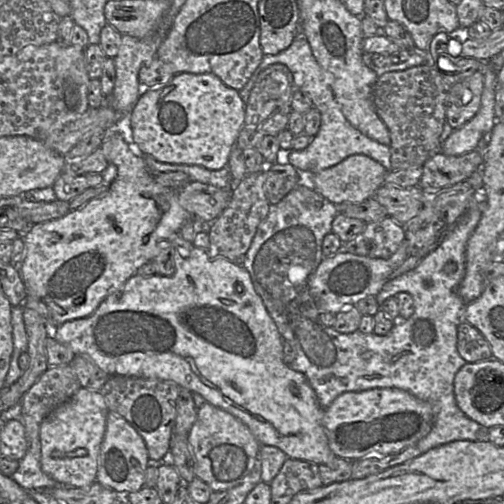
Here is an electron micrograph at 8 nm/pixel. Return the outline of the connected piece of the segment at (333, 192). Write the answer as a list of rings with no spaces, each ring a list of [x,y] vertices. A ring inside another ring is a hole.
[[[355,154],[317,174],[300,172],[300,182],[312,175],[315,191],[333,204],[359,204],[373,197],[377,189],[384,184],[386,173],[387,170],[374,159],[363,154]]]

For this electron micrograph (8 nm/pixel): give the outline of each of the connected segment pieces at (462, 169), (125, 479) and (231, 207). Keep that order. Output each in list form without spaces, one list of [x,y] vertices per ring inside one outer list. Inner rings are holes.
[[[478,151],[459,156],[439,152],[423,165],[419,186],[423,191],[437,191],[467,180],[482,165],[483,157]]]
[[[109,411],[106,431],[99,454],[97,481],[117,492],[136,492],[145,486],[146,469],[150,463],[143,438],[122,416]]]
[[[265,169],[247,174],[233,190],[227,207],[211,224],[209,231],[210,247],[208,252],[212,257],[224,257],[231,262],[235,262],[238,258],[244,258],[258,226],[270,210],[270,203],[264,191],[265,179]]]

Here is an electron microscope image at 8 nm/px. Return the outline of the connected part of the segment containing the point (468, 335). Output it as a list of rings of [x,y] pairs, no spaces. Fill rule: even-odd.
[[[467,321],[458,327],[457,349],[467,363],[481,362],[493,358],[488,341],[482,333]]]

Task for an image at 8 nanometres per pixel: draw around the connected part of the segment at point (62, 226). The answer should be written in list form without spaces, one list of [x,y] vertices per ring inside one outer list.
[[[109,132],[100,148],[109,163],[118,169],[108,191],[61,218],[34,224],[21,234],[25,255],[18,269],[26,290],[23,307],[36,310],[45,319],[50,333],[67,321],[91,315],[109,294],[122,288],[141,266],[152,261],[161,241],[179,233],[182,226],[193,219],[180,205],[177,189],[159,184],[147,167],[144,155],[130,147],[119,132]]]

